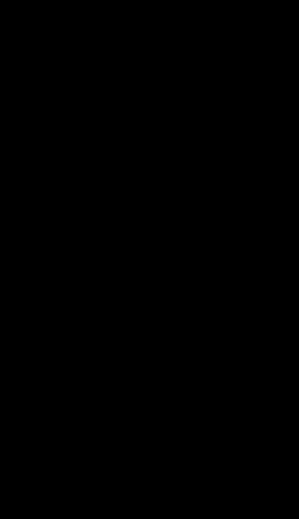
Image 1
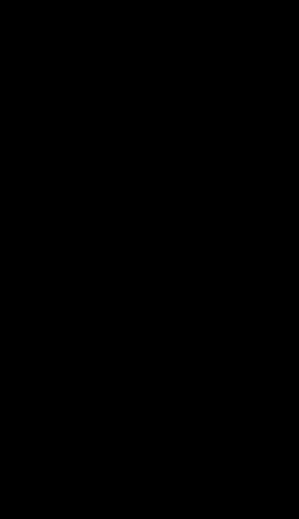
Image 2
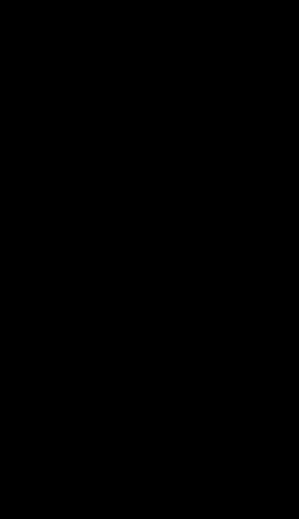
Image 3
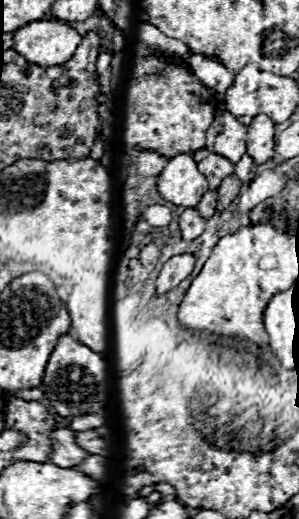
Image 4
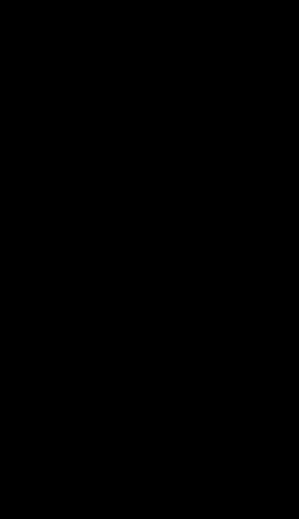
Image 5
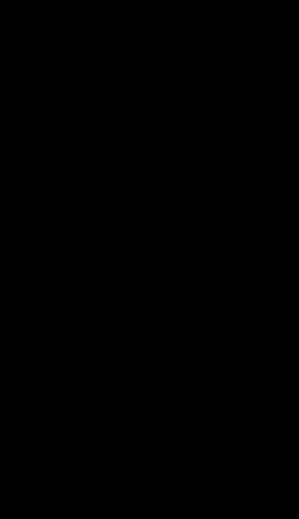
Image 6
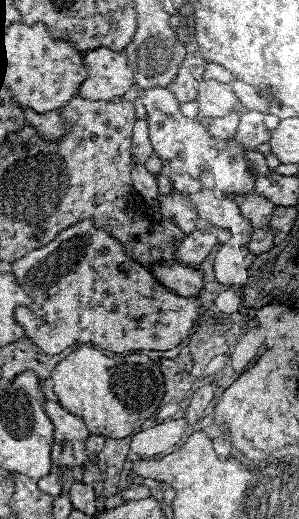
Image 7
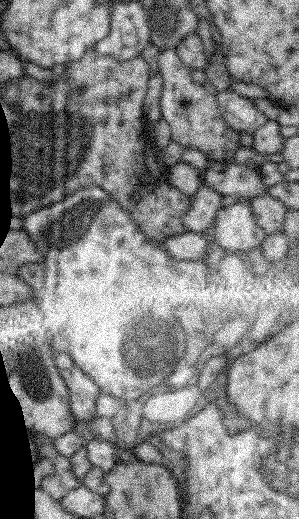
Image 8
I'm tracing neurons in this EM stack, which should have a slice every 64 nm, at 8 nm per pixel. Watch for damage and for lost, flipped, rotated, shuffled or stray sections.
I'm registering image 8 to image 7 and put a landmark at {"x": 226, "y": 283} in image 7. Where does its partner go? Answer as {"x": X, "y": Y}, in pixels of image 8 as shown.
{"x": 228, "y": 250}

